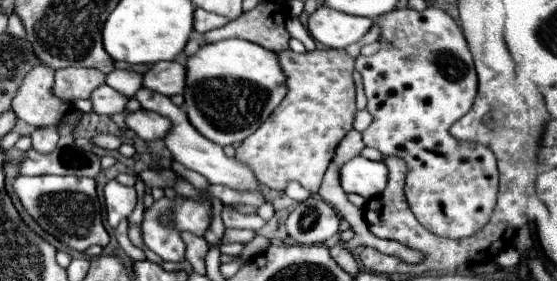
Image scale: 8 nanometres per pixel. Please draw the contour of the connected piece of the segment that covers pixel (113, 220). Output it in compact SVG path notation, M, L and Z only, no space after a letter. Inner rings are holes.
M116 179L106 183L104 199L106 199L108 223L112 227L116 227L122 219L128 219L130 213L134 211L134 207L136 207L136 191L134 191L134 187L120 185Z

